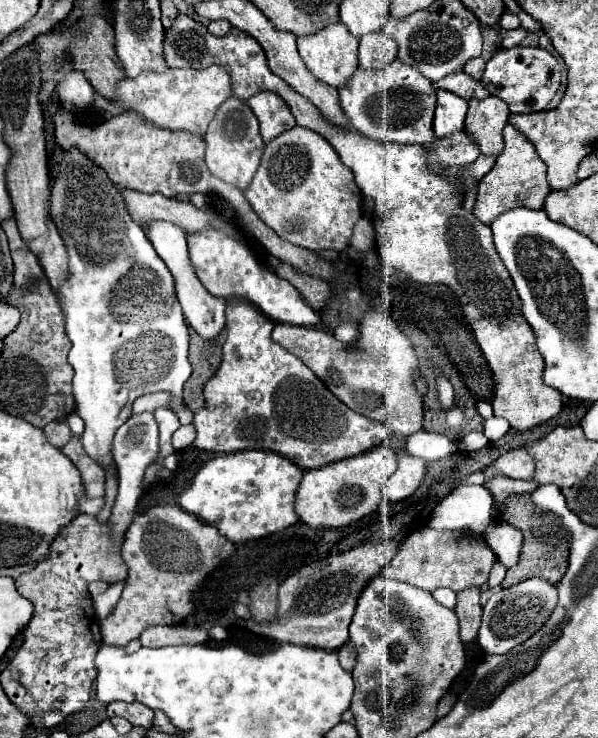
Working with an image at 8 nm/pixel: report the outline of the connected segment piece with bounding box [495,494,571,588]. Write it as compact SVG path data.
M509 496L505 500L505 506L497 506L495 504L495 520L503 520L507 524L513 524L517 528L523 530L523 550L521 550L521 560L515 568L507 570L507 576L503 580L503 588L511 588L523 580L529 578L543 578L549 584L559 584L559 580L563 578L565 570L567 570L567 558L569 558L569 542L571 536L567 532L567 528L561 524L561 518L555 514L543 514L539 510L535 510L535 506L531 504L529 496Z

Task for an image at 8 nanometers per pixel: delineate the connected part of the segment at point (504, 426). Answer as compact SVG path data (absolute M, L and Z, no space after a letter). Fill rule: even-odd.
M497 416L485 420L485 436L487 436L489 440L499 440L501 436L507 434L509 428L511 428L509 422L503 422L503 420L497 418Z

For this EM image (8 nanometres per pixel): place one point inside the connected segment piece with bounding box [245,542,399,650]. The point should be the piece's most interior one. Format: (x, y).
(316, 605)

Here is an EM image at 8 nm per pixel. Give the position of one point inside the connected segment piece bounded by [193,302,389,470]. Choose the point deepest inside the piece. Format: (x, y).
(259, 382)

